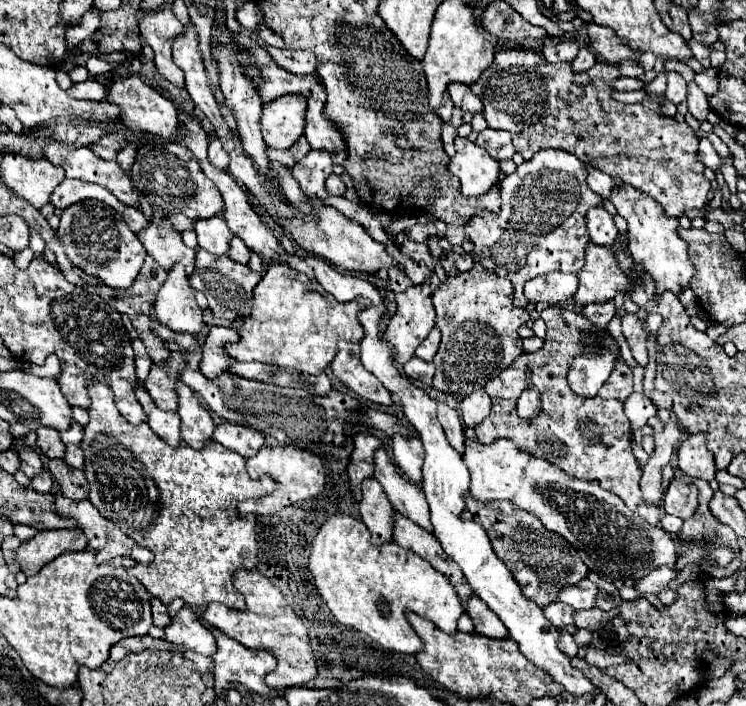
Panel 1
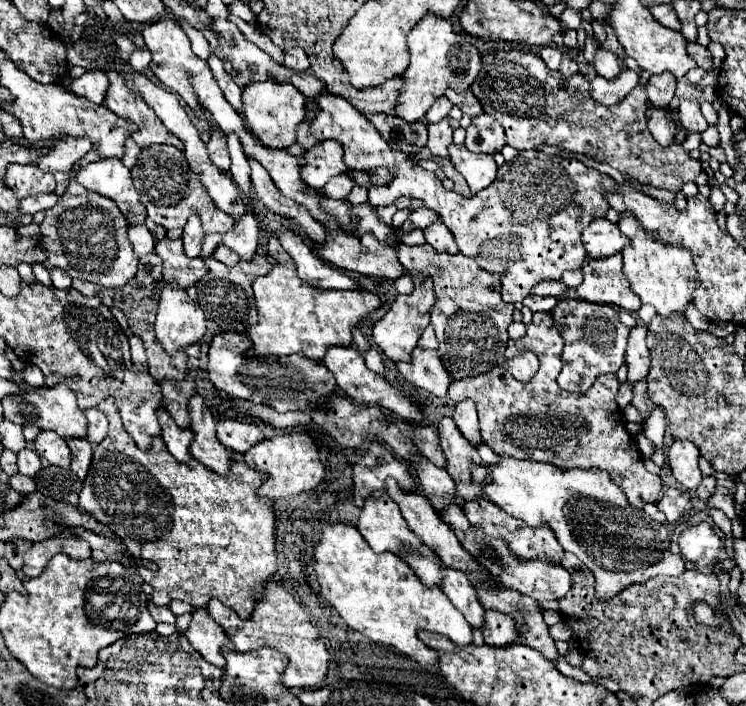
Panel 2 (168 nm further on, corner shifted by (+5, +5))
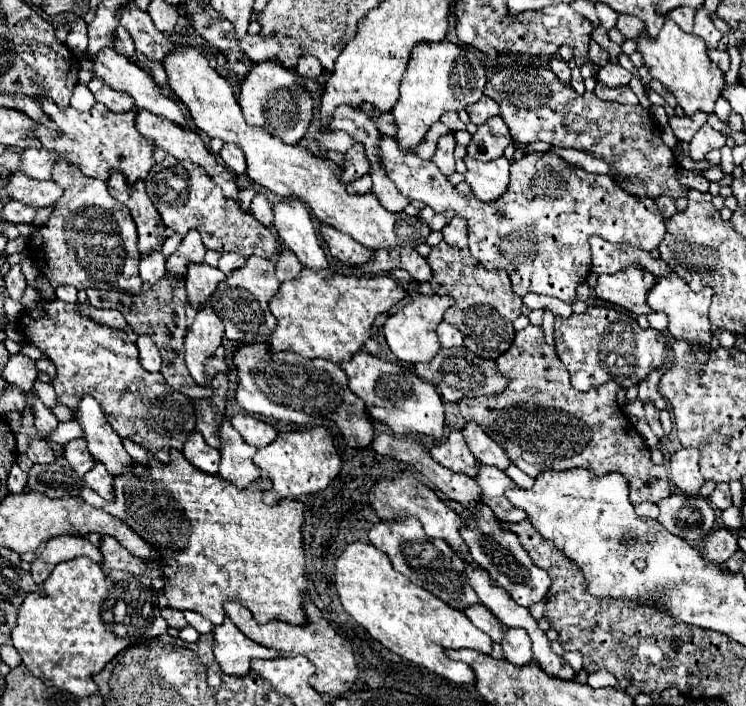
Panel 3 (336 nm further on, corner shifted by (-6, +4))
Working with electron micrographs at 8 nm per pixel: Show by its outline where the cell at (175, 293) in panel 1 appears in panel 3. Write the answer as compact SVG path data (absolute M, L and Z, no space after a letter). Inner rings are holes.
M205 306L205 310L197 312L197 318L185 336L185 362L193 380L199 386L207 386L203 366L205 360L215 354L221 342L223 342L223 322L209 306Z

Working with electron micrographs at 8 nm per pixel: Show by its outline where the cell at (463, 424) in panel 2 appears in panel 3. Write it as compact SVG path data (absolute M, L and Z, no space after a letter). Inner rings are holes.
M467 422L467 426L463 428L463 438L465 438L469 450L473 452L473 456L481 464L495 466L499 470L505 470L511 464L511 460L507 458L503 448L499 444L495 444L493 438L487 438L487 434L475 422Z

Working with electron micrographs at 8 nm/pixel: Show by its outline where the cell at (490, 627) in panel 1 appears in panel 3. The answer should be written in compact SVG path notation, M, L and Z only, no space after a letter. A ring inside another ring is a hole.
M509 628L501 646L505 650L505 660L515 666L523 666L533 660L531 640L525 634L525 630L521 630L521 628Z

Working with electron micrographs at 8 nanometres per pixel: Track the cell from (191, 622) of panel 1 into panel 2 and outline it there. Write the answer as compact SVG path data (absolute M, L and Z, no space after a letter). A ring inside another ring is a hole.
M196 609L190 627L184 631L184 635L188 637L190 645L212 665L216 667L224 667L224 657L220 653L222 647L234 649L232 643L228 641L228 637L224 635L224 631L220 629L220 625L216 625L206 609Z

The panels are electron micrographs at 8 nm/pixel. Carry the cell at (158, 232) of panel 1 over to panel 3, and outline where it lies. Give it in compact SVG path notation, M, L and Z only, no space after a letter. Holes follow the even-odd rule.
M189 264L187 270L187 280L185 280L185 288L187 288L187 296L189 296L189 304L197 310L201 310L209 298L211 292L215 292L217 284L225 280L225 274L217 268L203 264Z

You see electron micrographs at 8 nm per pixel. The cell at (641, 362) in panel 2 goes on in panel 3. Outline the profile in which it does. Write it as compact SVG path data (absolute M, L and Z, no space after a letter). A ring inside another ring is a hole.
M663 368L655 370L653 374L649 374L641 384L639 384L639 400L645 404L645 402L653 402L657 410L665 410L667 408L667 400L657 392L657 384L659 384L659 378L663 376Z

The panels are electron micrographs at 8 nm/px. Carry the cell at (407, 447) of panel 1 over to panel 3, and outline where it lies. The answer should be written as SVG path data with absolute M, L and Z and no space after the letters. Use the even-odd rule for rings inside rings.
M479 504L477 508L479 508L479 514L473 514L473 518L469 522L465 522L465 528L461 530L463 540L469 546L473 560L483 570L487 570L487 574L499 586L503 586L519 606L527 608L527 606L531 606L535 602L545 600L545 594L547 594L547 590L551 586L549 574L543 568L537 568L531 562L529 554L521 548L521 544L519 544L519 540L517 540L517 536L513 532L505 532L505 530L499 528L499 522L497 522L495 514L485 504L483 506Z

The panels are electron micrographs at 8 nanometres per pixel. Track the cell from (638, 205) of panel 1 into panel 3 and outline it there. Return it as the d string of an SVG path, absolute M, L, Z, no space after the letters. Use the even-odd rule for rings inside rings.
M671 274L669 278L659 278L659 282L649 290L647 302L653 312L663 312L669 316L669 334L677 340L685 340L691 344L691 348L697 354L697 362L705 362L707 354L711 350L711 324L709 324L709 304L711 304L713 290L705 288L701 292L693 292L677 274Z

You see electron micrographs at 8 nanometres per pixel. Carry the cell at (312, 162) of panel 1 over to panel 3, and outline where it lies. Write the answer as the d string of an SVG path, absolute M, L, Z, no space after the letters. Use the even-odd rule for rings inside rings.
M357 142L347 154L345 154L345 170L341 174L341 182L353 182L357 178L361 178L363 174L369 172L369 162L365 158L365 150L363 144Z

